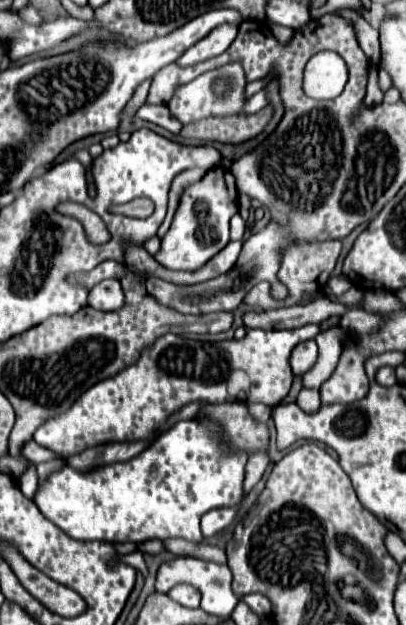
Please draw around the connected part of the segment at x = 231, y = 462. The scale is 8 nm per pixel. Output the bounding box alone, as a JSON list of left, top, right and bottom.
[34,421,248,543]

